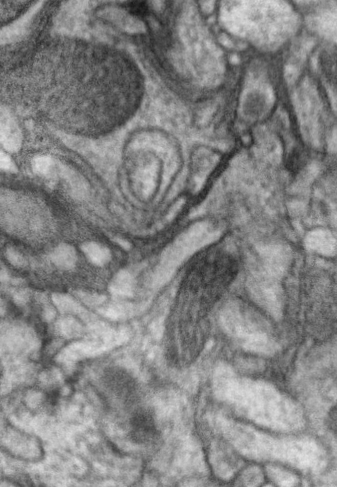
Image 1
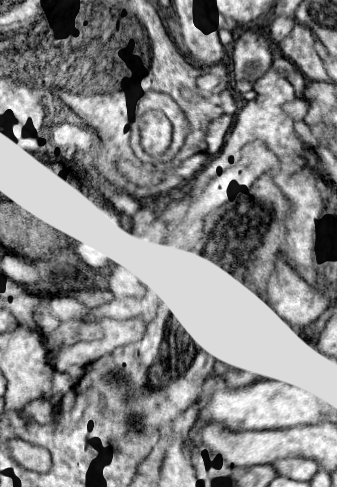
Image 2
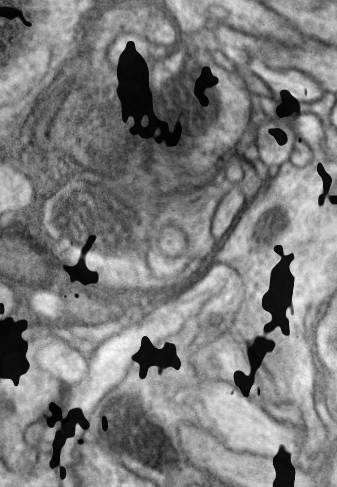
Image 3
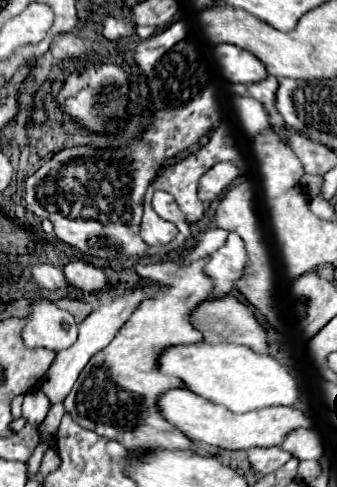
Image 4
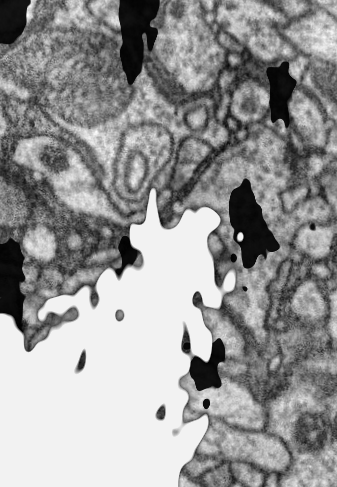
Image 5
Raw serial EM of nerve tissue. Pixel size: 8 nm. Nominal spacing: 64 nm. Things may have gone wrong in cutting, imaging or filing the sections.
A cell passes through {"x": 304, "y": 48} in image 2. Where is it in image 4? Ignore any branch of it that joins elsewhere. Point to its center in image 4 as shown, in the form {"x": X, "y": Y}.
{"x": 317, "y": 158}

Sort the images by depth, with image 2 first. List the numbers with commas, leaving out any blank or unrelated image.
2, 1, 5, 3, 4

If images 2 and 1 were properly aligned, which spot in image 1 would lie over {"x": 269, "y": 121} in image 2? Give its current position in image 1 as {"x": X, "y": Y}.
{"x": 254, "y": 179}

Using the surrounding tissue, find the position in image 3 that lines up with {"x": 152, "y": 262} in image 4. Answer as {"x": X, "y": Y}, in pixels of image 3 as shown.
{"x": 156, "y": 298}

